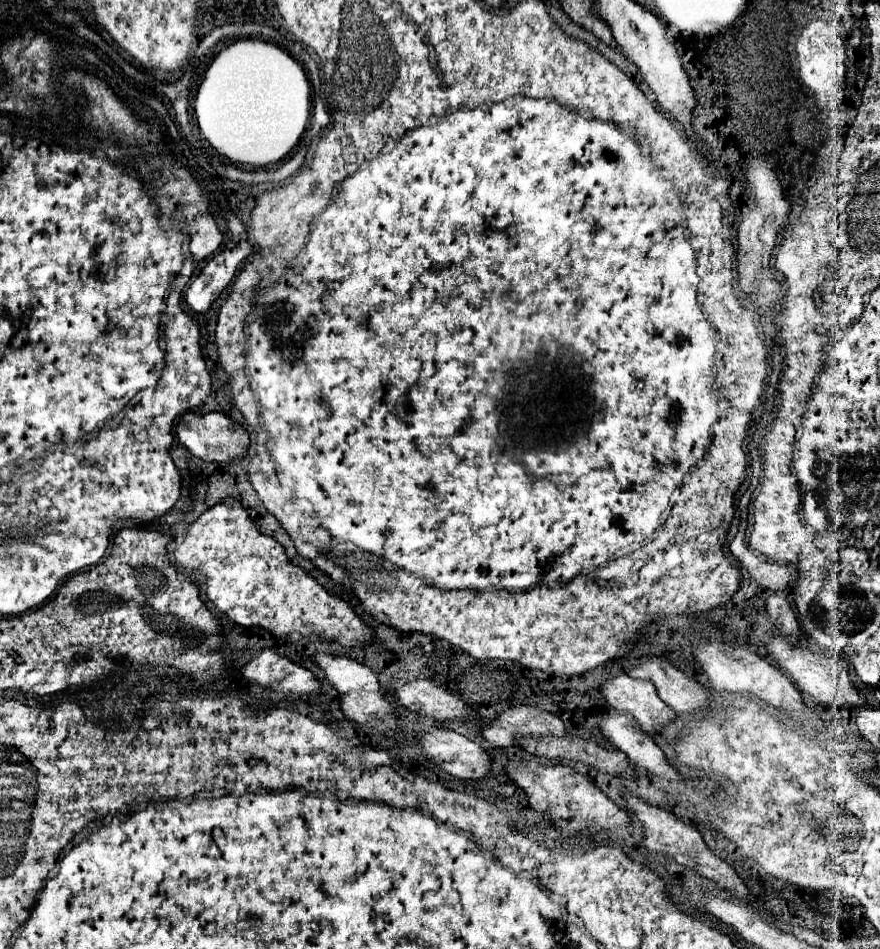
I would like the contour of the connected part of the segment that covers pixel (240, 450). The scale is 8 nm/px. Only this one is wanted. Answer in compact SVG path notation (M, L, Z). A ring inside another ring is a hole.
M187 411L181 421L175 427L177 439L181 441L181 445L185 445L195 457L203 459L203 461L231 461L231 459L239 459L247 453L249 447L249 435L247 431L237 425L229 415L225 413L195 413L195 411Z

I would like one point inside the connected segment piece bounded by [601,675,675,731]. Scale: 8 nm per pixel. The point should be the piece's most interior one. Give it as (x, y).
(638, 697)

